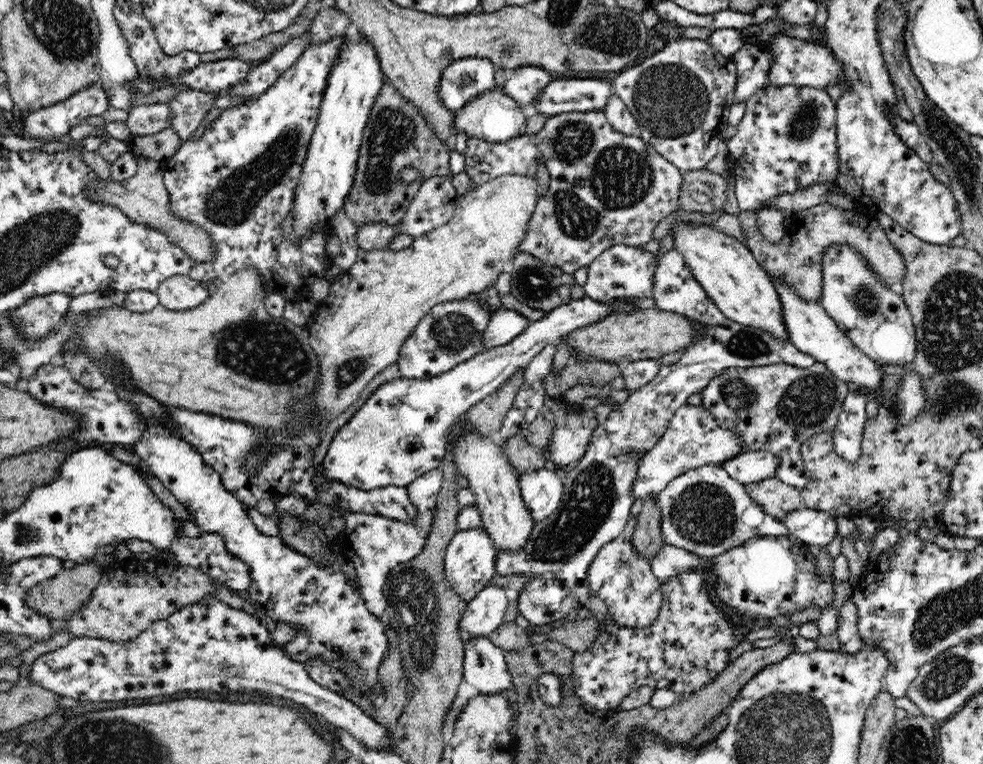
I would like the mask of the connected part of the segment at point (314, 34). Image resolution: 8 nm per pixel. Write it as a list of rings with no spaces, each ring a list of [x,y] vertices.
[[[335,6],[320,10],[308,30],[309,44],[320,44],[320,42],[328,42],[328,40],[338,38],[338,36],[345,36],[350,24],[353,23],[349,15],[340,9],[337,10]]]

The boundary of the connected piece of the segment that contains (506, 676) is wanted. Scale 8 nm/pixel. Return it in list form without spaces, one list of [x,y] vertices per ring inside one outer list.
[[[489,638],[470,639],[465,644],[463,658],[463,677],[475,691],[481,694],[506,694],[512,688],[512,675],[505,661],[505,651],[496,646]]]

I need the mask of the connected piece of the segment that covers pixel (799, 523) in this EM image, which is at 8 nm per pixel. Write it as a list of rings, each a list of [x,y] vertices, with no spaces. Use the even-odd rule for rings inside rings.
[[[803,506],[787,512],[782,521],[792,537],[815,549],[828,546],[838,536],[835,517],[824,511]]]

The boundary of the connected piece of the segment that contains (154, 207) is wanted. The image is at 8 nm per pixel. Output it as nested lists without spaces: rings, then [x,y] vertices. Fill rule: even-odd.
[[[141,158],[138,164],[138,172],[125,181],[112,181],[111,177],[103,180],[98,177],[97,181],[89,184],[83,192],[90,202],[101,202],[119,208],[130,220],[148,225],[152,229],[158,229],[168,235],[170,241],[178,244],[184,253],[196,261],[211,261],[215,255],[214,241],[211,236],[201,226],[193,222],[187,222],[175,216],[170,210],[169,194],[166,190],[162,163],[151,159]]]

